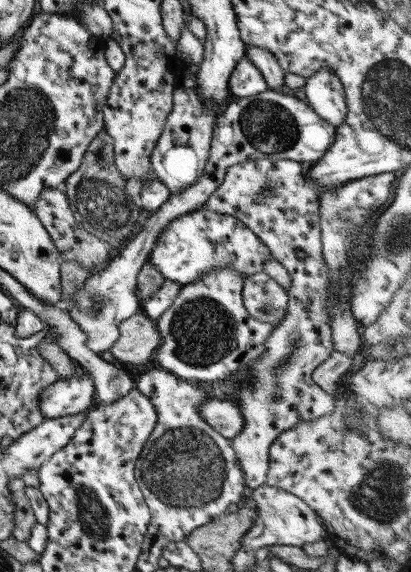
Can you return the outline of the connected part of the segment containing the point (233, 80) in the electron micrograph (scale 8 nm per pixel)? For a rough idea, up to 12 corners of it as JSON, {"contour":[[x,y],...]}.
{"contour":[[246,54],[227,80],[231,99],[267,90]]}

